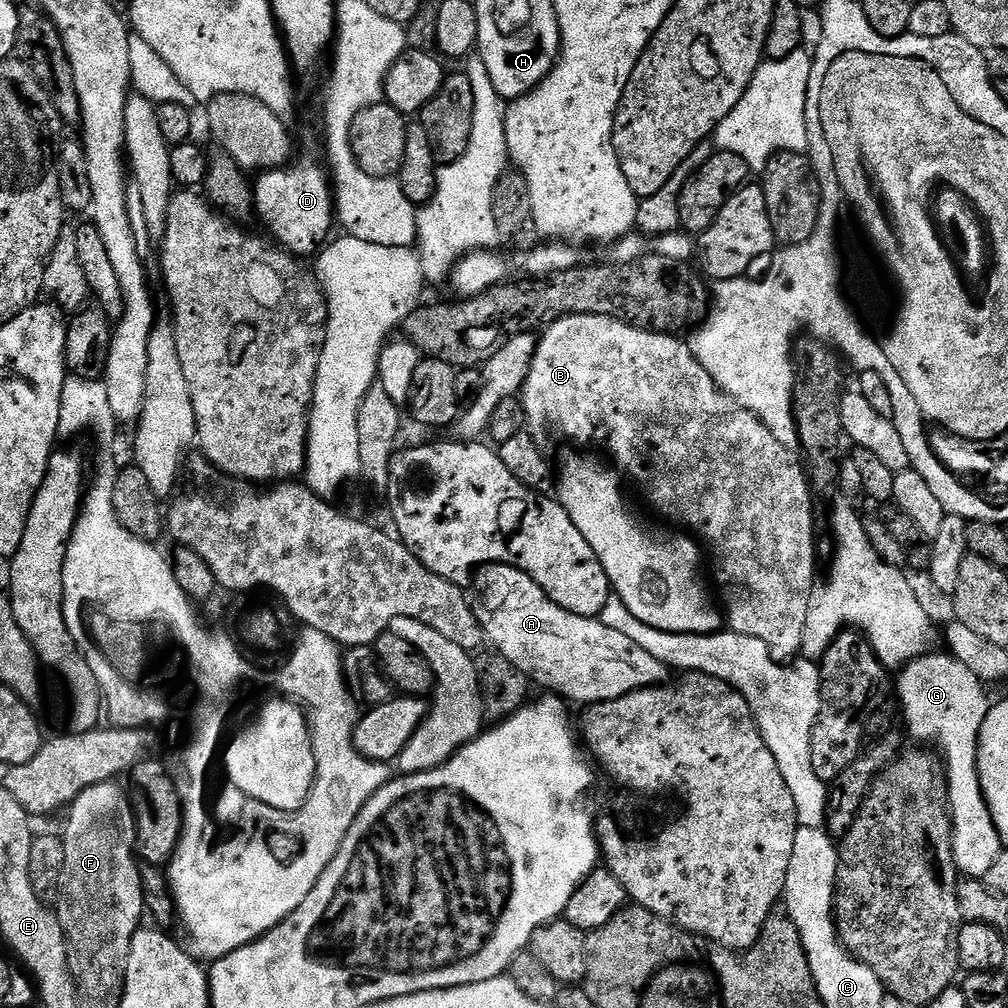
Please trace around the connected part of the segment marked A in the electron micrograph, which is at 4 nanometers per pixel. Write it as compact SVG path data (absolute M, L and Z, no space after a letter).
M482 564L474 573L475 584L476 592L480 595L480 601L475 601L474 611L478 622L484 628L487 643L499 655L504 656L506 662L513 664L523 676L528 677L533 685L541 684L544 690L563 698L565 701L571 702L571 700L577 700L580 706L587 706L597 704L603 700L622 698L626 694L637 692L640 688L650 688L658 684L663 684L667 677L664 675L669 675L670 669L668 665L658 662L658 658L654 658L654 654L646 654L646 650L642 650L642 646L638 646L638 642L633 642L632 639L626 638L626 634L618 634L618 630L610 630L610 626L606 626L598 618L579 616L578 614L570 614L570 610L562 610L562 606L550 602L550 598L538 586L538 582L534 582L534 578L530 578L530 574L526 574L514 566L510 566L509 564Z

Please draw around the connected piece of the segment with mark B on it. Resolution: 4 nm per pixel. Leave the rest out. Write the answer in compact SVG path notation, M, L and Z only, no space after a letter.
M570 314L558 318L539 333L534 362L530 362L530 372L526 374L524 387L518 396L518 399L524 403L527 427L536 434L541 434L540 432L546 431L547 428L553 428L558 435L565 436L572 444L593 444L596 448L605 448L612 455L611 463L640 487L641 494L648 499L649 506L658 515L681 524L684 527L681 529L687 530L706 545L707 555L708 552L712 555L712 572L716 575L717 586L720 587L718 600L722 605L727 627L743 636L758 638L766 645L773 660L791 661L801 651L800 643L806 626L806 614L812 601L812 593L817 587L816 524L812 521L812 512L808 508L800 508L799 490L788 488L787 482L784 481L784 468L776 464L778 448L768 427L753 412L746 410L734 398L730 398L704 369L702 362L698 362L691 347L685 341L683 344L680 339L681 337L676 334L636 328L618 318L610 318L602 314Z

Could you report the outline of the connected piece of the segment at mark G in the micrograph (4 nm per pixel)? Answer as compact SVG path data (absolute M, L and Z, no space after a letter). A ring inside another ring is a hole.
M931 652L911 660L901 668L897 676L896 694L909 734L916 740L933 740L948 772L948 808L952 811L954 862L965 877L982 878L990 870L990 866L994 866L1002 850L994 818L982 794L982 782L978 772L980 730L992 705L984 690L984 682L972 670L967 669L964 662L960 662L955 656L946 652L942 654Z

